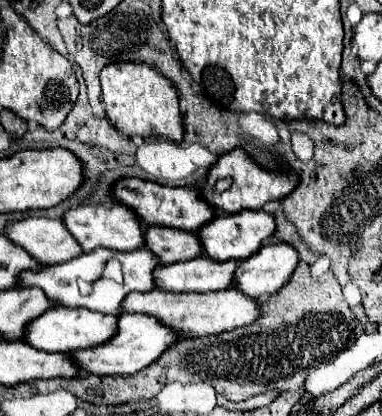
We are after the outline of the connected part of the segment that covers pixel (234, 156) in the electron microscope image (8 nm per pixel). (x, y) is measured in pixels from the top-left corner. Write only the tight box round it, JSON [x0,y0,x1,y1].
[199,150,297,214]

